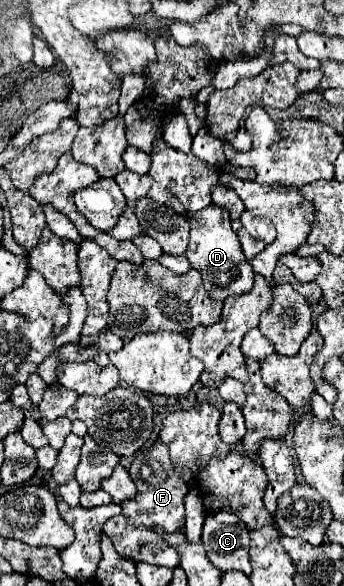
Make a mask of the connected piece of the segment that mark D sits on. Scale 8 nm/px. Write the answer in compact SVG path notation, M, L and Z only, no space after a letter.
M208 205L190 219L190 229L192 231L186 257L190 265L202 273L202 283L208 291L208 297L214 301L224 301L228 297L248 293L254 283L254 271L240 251L240 241L230 227L228 211L216 205Z

